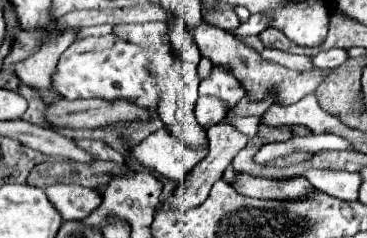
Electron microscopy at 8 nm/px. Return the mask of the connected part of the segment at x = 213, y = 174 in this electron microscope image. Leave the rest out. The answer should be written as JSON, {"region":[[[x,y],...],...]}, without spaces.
{"region":[[[219,122],[219,124],[215,124],[215,126],[211,126],[209,130],[207,130],[207,138],[209,138],[209,154],[205,156],[205,160],[201,160],[193,170],[191,170],[191,176],[187,176],[187,180],[183,182],[183,184],[179,184],[177,186],[177,190],[171,194],[171,196],[167,196],[167,198],[163,198],[161,200],[161,208],[175,208],[175,210],[191,210],[191,208],[195,208],[195,206],[199,206],[201,202],[205,202],[205,198],[209,196],[209,192],[211,192],[211,186],[223,176],[223,170],[227,168],[227,164],[237,156],[237,152],[241,150],[241,148],[245,148],[245,144],[247,144],[247,138],[241,134],[241,132],[237,132],[231,124],[225,124],[225,122]]]}

